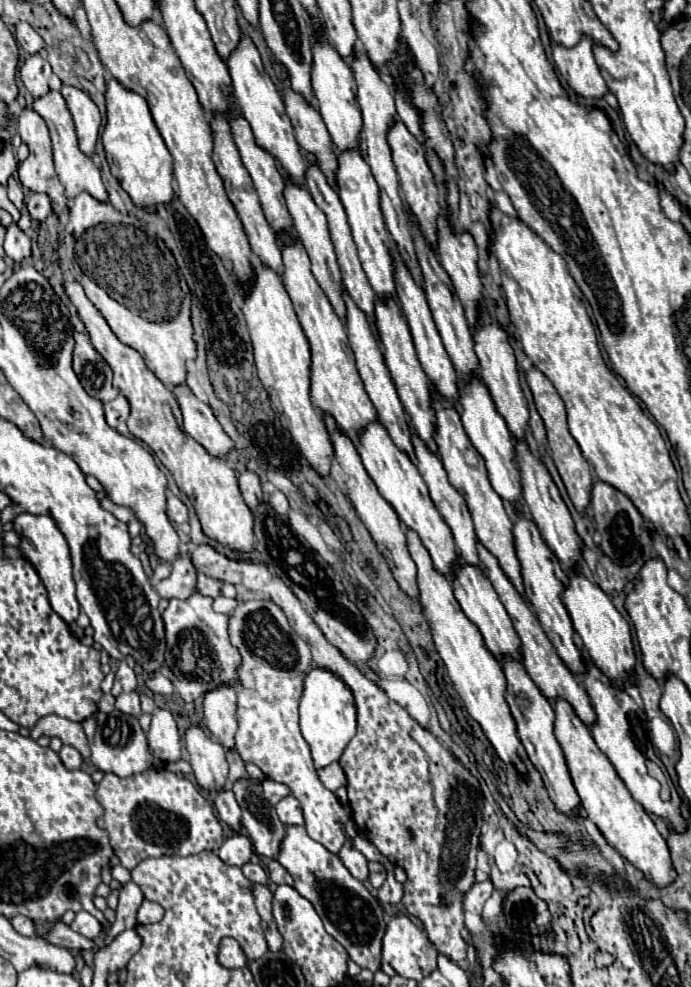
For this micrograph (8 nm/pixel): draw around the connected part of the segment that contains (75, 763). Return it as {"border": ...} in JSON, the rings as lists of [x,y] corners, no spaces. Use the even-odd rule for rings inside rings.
{"border":[[[64,745],[64,747],[60,749],[58,757],[62,759],[64,767],[70,769],[70,771],[72,771],[72,769],[80,769],[80,765],[82,765],[82,757],[80,757],[80,753],[78,753],[74,747],[70,747],[70,745]]]}

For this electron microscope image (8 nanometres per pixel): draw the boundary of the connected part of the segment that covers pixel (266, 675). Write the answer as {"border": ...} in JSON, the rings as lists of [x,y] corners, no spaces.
{"border":[[[272,601],[238,603],[228,625],[230,643],[238,647],[242,663],[238,665],[238,701],[236,701],[236,749],[246,763],[258,765],[266,777],[290,787],[304,811],[304,827],[312,839],[318,839],[326,849],[338,853],[346,841],[344,825],[350,819],[344,805],[328,791],[310,759],[308,743],[298,725],[298,701],[304,691],[304,679],[310,673],[310,647],[288,625],[284,611]]]}

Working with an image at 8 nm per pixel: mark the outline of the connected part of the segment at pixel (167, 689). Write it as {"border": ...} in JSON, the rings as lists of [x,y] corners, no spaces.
{"border":[[[152,673],[146,675],[146,685],[154,691],[154,693],[162,693],[162,695],[172,695],[174,693],[174,685],[170,683],[168,677],[164,677],[162,673]]]}

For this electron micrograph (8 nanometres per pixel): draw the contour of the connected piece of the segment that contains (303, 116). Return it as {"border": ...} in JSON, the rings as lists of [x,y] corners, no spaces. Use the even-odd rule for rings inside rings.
{"border":[[[284,75],[280,77],[280,85],[284,91],[286,113],[292,119],[298,145],[304,151],[314,155],[316,165],[326,175],[326,181],[330,183],[330,187],[338,191],[338,185],[336,185],[336,171],[338,171],[336,147],[332,145],[332,139],[326,131],[326,125],[324,125],[320,113],[312,105],[308,105],[298,93],[294,93],[290,89],[290,81]]]}

